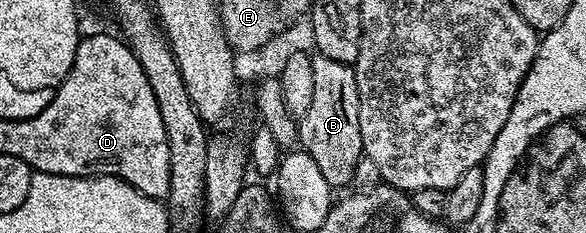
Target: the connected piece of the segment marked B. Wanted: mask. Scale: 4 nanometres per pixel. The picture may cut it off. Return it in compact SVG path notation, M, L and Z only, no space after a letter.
M312 56L313 71L313 103L298 118L298 144L301 149L313 157L318 170L325 175L326 182L332 187L338 185L351 185L355 177L355 168L359 161L364 160L363 144L361 143L361 123L359 122L359 92L357 91L357 79L355 70L345 63L337 63L337 59Z

